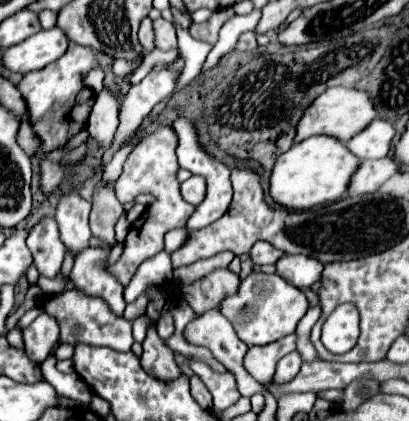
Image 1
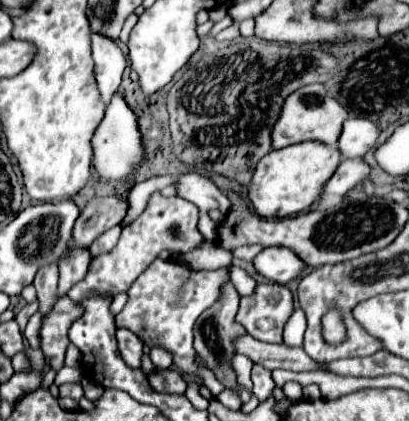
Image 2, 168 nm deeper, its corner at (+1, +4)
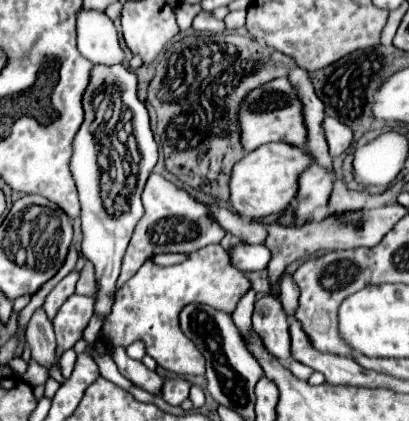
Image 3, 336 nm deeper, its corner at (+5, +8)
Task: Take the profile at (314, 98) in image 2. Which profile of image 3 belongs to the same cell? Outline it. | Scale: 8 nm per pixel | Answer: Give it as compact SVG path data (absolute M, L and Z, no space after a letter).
M276 78L268 84L262 84L246 94L244 104L240 104L240 144L244 152L252 152L254 148L268 142L286 142L294 146L306 144L306 126L302 120L302 106L296 96L296 90L288 82L288 78Z

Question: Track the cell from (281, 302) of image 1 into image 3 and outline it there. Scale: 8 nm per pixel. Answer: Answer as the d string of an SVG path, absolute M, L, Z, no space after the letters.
M270 294L256 302L252 328L260 332L260 338L270 354L274 354L280 360L290 360L290 324L276 296Z

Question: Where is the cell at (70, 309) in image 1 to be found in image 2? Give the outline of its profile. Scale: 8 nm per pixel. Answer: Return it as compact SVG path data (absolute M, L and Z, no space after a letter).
M118 328L116 340L118 340L118 348L122 352L124 362L128 366L132 366L132 368L138 368L140 366L140 358L142 358L142 346L144 346L142 340L134 332L130 332L126 328Z

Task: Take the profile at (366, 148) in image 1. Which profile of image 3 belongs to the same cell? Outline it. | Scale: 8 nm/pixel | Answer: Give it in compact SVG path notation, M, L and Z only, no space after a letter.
M324 118L324 134L330 156L340 156L352 146L352 130L336 118Z

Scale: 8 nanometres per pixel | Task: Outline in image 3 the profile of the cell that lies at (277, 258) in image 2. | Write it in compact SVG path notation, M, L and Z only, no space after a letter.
M240 242L234 248L230 248L228 256L230 256L230 264L242 272L264 270L270 262L270 250L266 246L252 246L246 242Z

